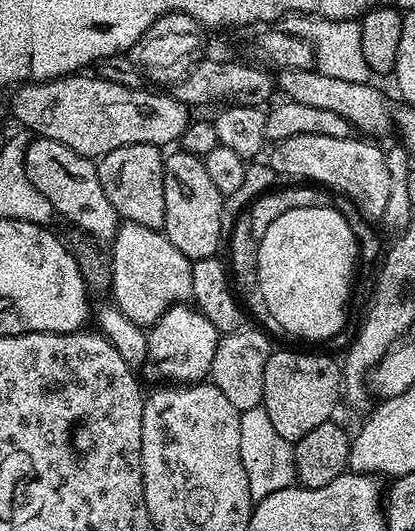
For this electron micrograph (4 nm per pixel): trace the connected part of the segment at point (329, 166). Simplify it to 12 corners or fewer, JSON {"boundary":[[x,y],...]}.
{"boundary":[[289,136],[270,147],[280,179],[343,194],[386,215],[382,145]]}

